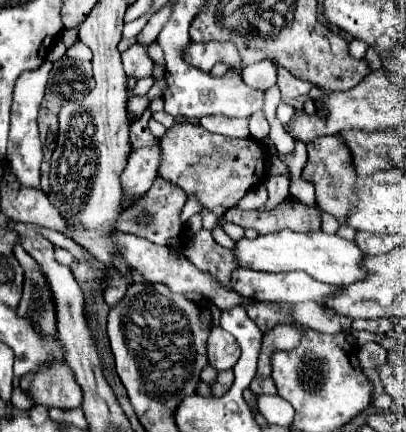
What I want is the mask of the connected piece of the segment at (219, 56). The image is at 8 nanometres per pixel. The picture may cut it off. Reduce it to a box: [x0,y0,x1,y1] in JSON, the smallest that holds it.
[185,42,239,72]

